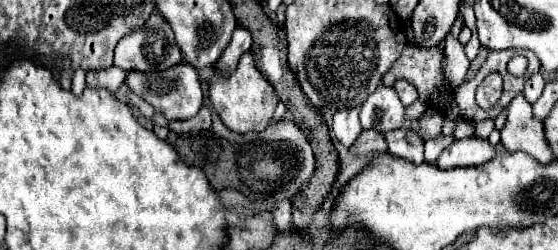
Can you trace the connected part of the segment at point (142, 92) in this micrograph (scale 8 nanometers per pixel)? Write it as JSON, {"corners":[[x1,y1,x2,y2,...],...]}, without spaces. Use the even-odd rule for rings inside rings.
{"corners":[[178,64,166,72,150,72,150,74,130,72,126,84,134,90,134,94,152,104,154,110,164,114,168,120,188,120,200,112,204,102,202,88,198,82,198,72,190,64]]}

